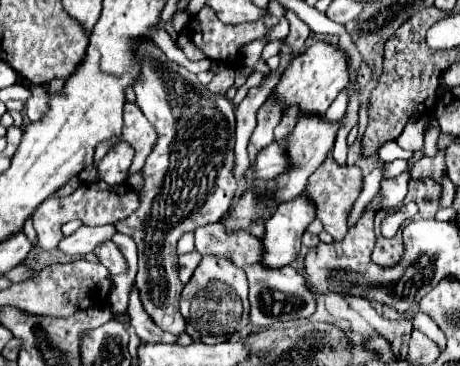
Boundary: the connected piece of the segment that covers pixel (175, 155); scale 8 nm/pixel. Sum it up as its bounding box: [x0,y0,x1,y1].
[115,45,235,335]

